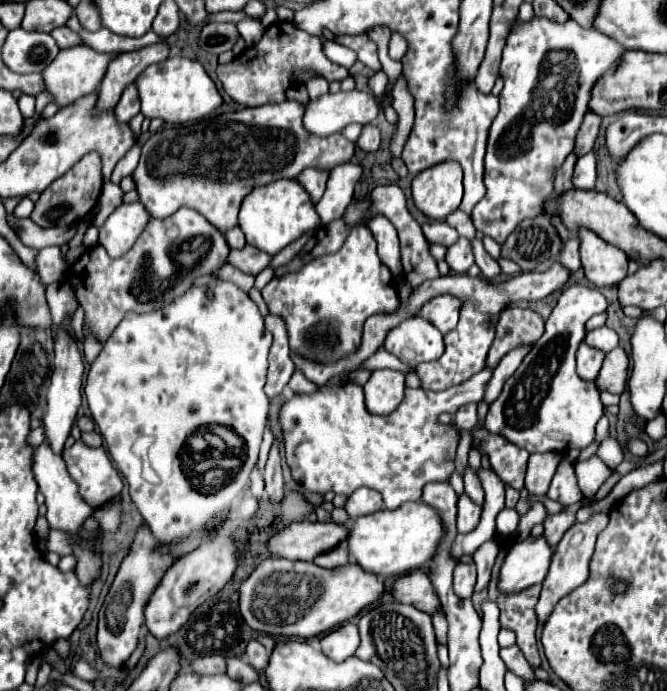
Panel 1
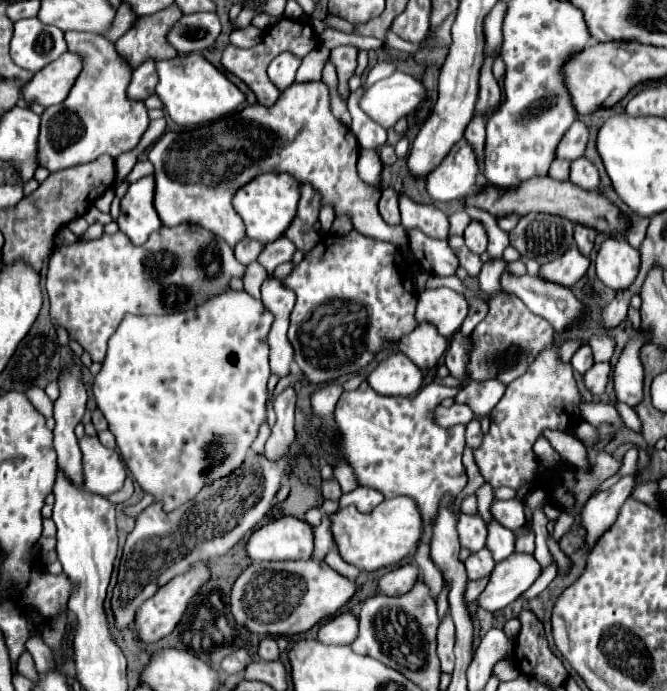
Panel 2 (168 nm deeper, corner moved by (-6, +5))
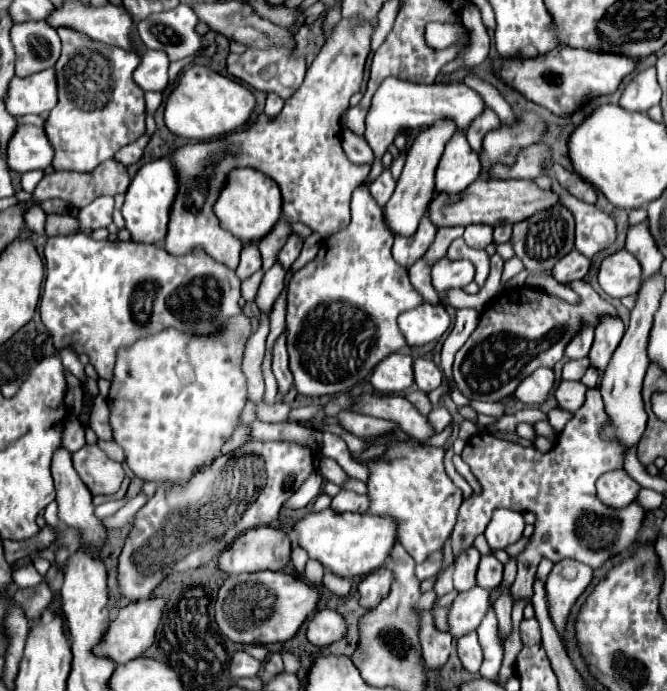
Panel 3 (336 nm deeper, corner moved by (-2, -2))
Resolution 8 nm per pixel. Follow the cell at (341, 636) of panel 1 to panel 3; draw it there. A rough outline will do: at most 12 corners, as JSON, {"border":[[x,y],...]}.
{"border":[[332,609],[308,617],[306,637],[316,647],[346,635],[346,621]]}

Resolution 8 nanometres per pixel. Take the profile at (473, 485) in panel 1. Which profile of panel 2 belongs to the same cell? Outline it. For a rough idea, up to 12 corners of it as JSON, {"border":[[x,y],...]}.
{"border":[[496,518],[488,524],[486,548],[496,562],[514,552],[514,530]]}

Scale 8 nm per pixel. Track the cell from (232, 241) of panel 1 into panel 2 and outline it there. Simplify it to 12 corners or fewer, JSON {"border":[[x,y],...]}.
{"border":[[248,236],[234,246],[244,266],[258,258],[262,244]]}

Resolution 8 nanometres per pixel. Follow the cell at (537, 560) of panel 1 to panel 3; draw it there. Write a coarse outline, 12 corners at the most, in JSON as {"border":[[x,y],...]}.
{"border":[[490,589],[460,593],[448,613],[448,631],[476,631],[490,603]]}

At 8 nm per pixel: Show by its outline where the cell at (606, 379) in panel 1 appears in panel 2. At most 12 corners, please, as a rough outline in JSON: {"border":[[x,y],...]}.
{"border":[[610,362],[594,364],[584,374],[586,388],[592,394],[604,394],[612,376]]}

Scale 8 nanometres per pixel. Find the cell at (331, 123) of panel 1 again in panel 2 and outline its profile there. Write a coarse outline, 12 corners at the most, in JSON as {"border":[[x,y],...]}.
{"border":[[398,70],[370,86],[360,108],[390,128],[422,102],[422,82]]}

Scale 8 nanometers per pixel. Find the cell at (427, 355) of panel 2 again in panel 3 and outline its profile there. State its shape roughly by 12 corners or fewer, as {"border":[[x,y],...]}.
{"border":[[426,357],[414,359],[418,389],[430,393],[442,385],[442,371]]}

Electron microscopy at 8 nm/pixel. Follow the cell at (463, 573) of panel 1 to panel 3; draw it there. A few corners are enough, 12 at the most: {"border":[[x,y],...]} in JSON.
{"border":[[494,555],[480,559],[476,581],[480,587],[496,589],[504,565]]}

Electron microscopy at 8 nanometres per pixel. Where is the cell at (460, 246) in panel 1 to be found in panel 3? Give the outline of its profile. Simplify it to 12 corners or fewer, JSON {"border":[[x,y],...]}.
{"border":[[468,225],[466,245],[486,249],[492,243],[490,225]]}

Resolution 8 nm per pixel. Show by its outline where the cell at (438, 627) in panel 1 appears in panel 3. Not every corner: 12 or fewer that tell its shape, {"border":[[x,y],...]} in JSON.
{"border":[[390,441],[368,463],[370,513],[396,519],[416,563],[462,505],[442,447]]}

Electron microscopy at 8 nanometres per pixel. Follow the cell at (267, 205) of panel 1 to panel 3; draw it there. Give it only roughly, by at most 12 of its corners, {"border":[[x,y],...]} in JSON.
{"border":[[234,169],[214,213],[228,233],[258,241],[282,213],[270,177]]}

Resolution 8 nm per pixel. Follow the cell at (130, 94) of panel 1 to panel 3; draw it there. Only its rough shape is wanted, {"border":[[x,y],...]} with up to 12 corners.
{"border":[[146,49],[134,71],[144,91],[168,85],[168,55]]}

